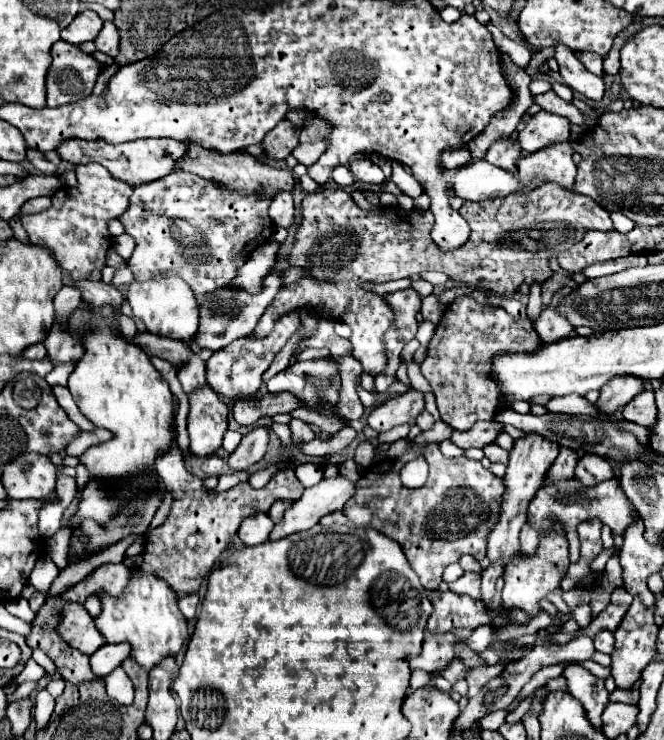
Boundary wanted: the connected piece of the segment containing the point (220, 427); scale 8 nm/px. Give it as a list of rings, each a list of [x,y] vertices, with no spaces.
[[[209,385],[195,389],[189,395],[189,403],[191,403],[191,407],[189,407],[189,415],[187,415],[187,431],[189,431],[189,439],[191,439],[191,453],[199,455],[199,457],[213,455],[221,447],[223,435],[227,431],[227,405]]]

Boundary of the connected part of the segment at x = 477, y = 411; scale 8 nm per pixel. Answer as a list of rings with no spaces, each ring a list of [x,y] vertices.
[[[457,297],[443,313],[427,347],[421,373],[431,383],[441,419],[457,431],[467,431],[477,421],[489,421],[503,407],[503,395],[491,377],[491,361],[505,353],[533,353],[541,347],[529,319],[513,319],[503,307],[487,307],[473,297]]]

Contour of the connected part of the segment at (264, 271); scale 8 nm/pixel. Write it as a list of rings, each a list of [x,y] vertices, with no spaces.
[[[275,241],[257,247],[257,251],[253,251],[253,255],[239,269],[237,277],[229,281],[229,287],[241,289],[247,293],[259,293],[263,289],[263,279],[271,273],[271,269],[277,263],[277,251],[279,251],[279,245]]]

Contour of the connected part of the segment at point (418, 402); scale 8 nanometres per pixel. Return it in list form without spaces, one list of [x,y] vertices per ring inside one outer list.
[[[409,389],[403,395],[397,395],[383,405],[375,407],[369,415],[369,425],[377,429],[379,433],[385,433],[397,425],[407,423],[409,419],[415,419],[425,409],[423,393],[417,389]]]

